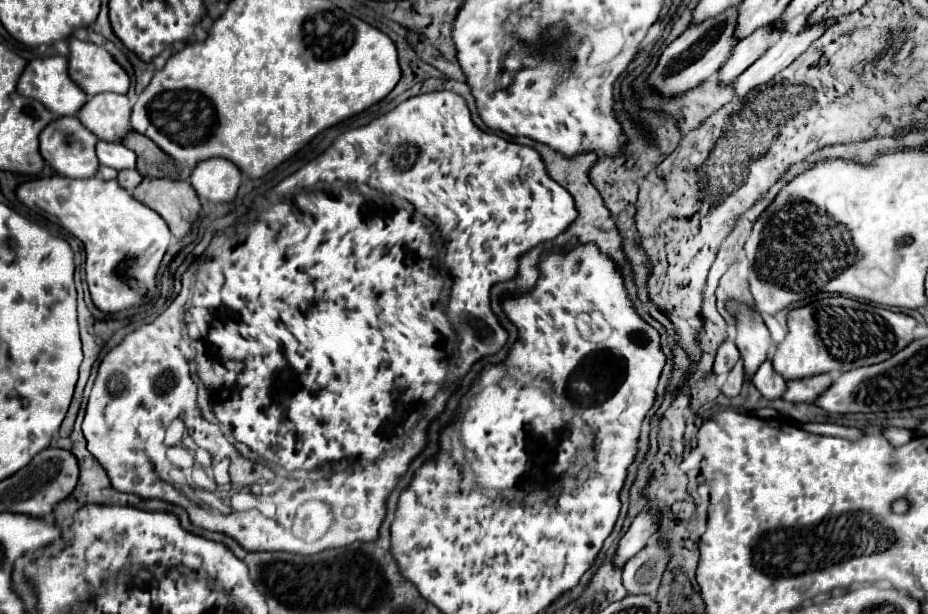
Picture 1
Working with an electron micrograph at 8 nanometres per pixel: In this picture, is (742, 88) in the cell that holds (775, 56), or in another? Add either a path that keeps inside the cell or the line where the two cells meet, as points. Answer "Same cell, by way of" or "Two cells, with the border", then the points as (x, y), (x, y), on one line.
Same cell, by way of (756, 69)

